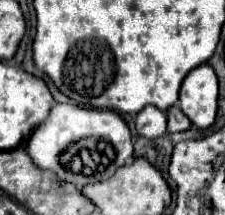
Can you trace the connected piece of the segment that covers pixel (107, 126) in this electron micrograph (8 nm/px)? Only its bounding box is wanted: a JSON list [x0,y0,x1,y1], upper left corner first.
[25,104,133,188]

